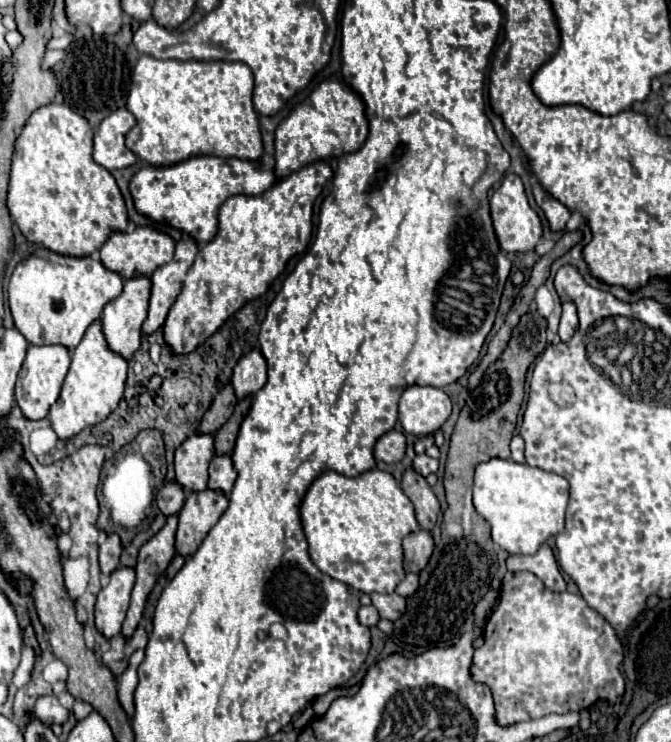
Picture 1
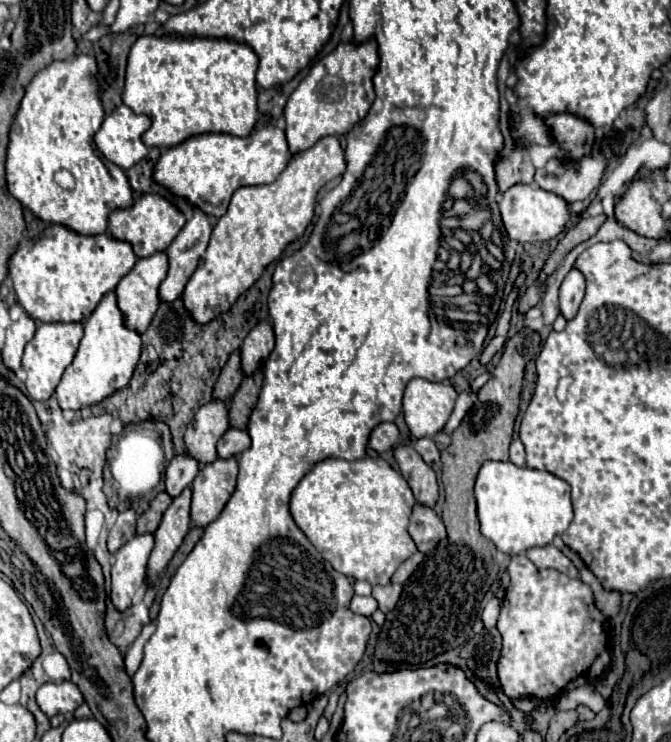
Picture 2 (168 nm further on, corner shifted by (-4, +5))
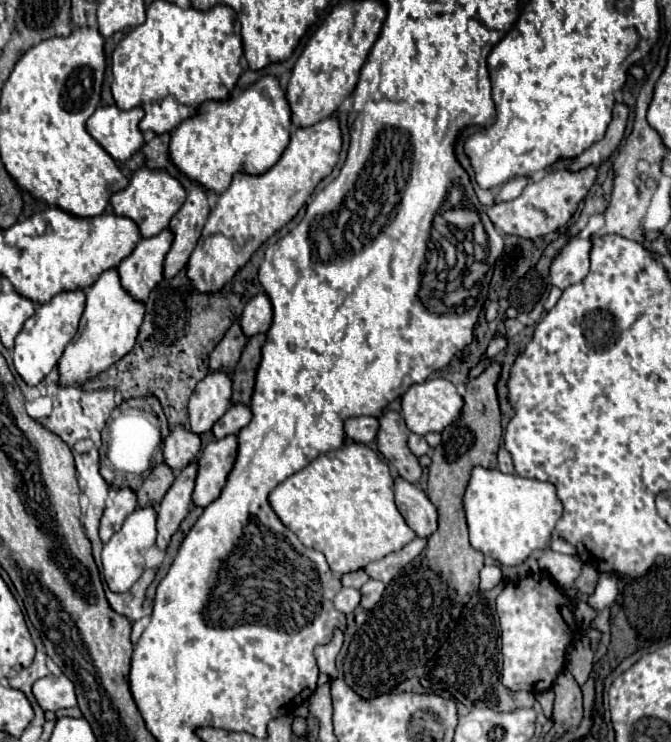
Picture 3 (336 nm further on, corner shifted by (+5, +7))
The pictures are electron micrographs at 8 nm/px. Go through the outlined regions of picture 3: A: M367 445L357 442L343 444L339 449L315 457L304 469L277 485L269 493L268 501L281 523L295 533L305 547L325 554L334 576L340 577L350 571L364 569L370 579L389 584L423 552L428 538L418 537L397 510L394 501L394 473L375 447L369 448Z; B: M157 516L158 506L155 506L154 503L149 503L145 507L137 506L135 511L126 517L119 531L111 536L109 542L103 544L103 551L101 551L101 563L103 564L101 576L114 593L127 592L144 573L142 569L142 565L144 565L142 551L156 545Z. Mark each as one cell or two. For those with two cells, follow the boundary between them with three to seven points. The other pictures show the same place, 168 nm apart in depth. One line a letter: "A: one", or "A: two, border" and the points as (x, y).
A: two, border (417, 536), (397, 550), (389, 552), (377, 560), (373, 560), (363, 568)
B: one

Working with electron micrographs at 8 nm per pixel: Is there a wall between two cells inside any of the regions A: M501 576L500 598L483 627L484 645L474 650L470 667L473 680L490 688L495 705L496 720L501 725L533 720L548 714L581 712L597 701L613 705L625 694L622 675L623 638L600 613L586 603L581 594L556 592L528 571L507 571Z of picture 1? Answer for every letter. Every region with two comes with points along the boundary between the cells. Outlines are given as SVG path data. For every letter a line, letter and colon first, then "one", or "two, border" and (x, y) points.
A: one

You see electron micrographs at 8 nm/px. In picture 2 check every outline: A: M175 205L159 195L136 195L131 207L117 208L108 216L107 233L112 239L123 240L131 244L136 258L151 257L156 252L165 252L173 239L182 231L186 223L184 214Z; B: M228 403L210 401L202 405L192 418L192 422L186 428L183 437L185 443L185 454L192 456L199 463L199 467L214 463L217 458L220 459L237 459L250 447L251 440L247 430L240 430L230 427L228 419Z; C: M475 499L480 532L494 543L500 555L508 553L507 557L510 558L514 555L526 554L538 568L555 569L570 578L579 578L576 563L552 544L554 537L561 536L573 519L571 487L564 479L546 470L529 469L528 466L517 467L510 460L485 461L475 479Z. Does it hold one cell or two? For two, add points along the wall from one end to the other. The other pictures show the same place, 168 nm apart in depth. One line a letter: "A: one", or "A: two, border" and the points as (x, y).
A: one
B: two, border (229, 426), (217, 440), (217, 457)
C: two, border (551, 544), (532, 546), (524, 553)

